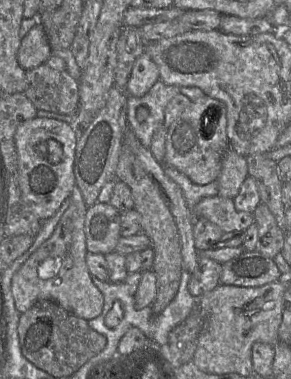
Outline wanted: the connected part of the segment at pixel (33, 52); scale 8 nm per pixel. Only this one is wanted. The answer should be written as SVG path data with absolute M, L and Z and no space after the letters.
M38 23L22 38L17 53L18 63L25 70L40 66L53 55L43 26Z

